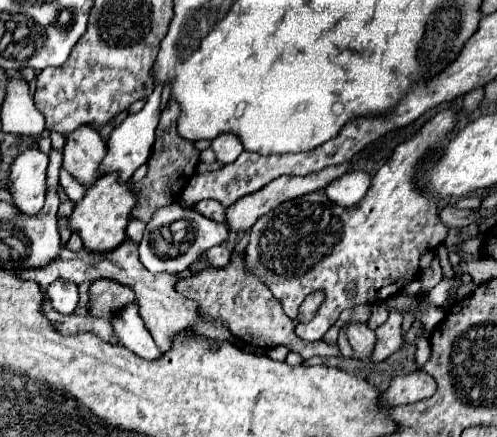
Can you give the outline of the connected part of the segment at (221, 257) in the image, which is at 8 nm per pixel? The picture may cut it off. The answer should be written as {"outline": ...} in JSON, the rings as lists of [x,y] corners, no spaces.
{"outline":[[[216,246],[216,248],[212,248],[212,250],[206,252],[206,260],[208,260],[212,266],[222,268],[222,266],[226,266],[228,260],[230,260],[230,250],[228,250],[226,246]]]}

